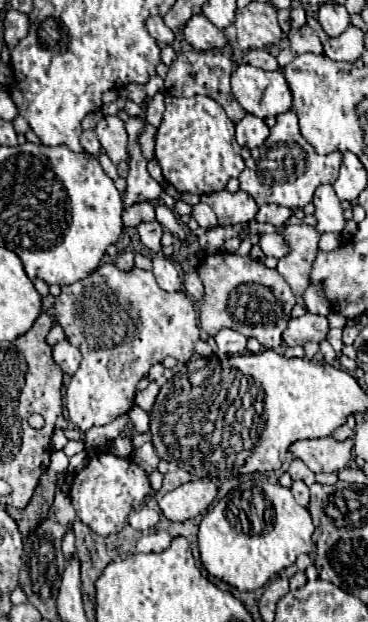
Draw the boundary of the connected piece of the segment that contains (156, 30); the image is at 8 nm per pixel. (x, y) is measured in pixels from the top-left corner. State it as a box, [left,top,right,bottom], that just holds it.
[147,16,175,44]

